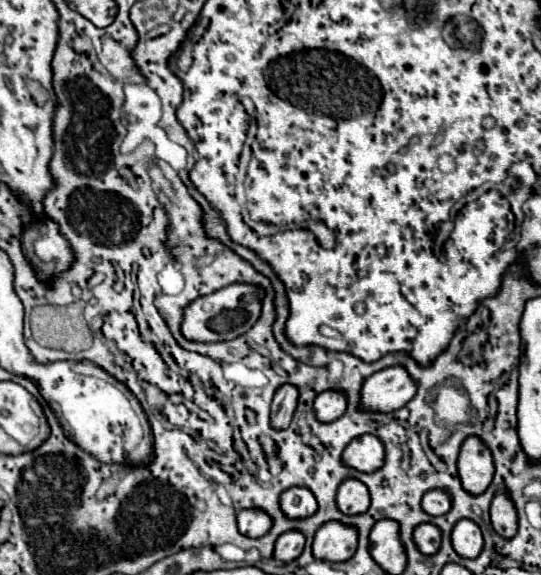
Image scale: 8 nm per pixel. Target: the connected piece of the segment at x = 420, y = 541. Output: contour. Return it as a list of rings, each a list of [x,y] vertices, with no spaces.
[[[420,524],[412,532],[412,540],[416,542],[416,548],[422,554],[432,556],[440,548],[440,530],[434,524]]]

